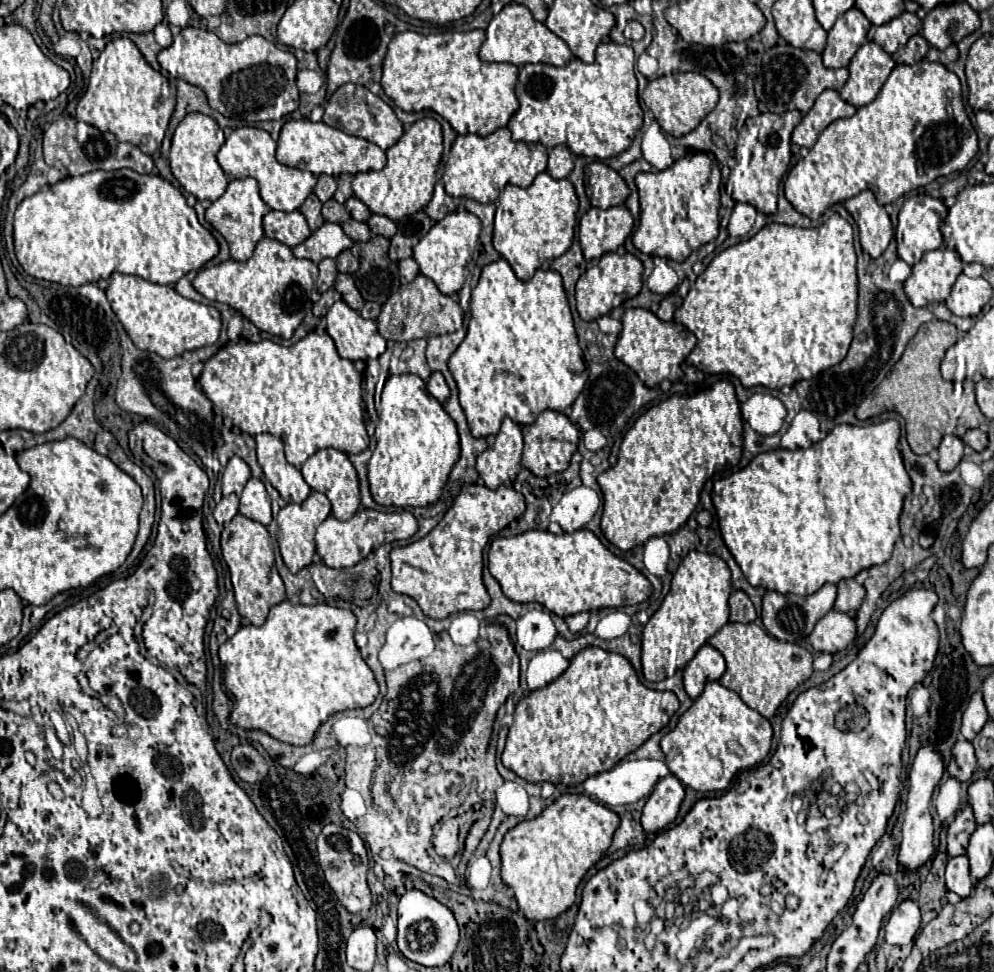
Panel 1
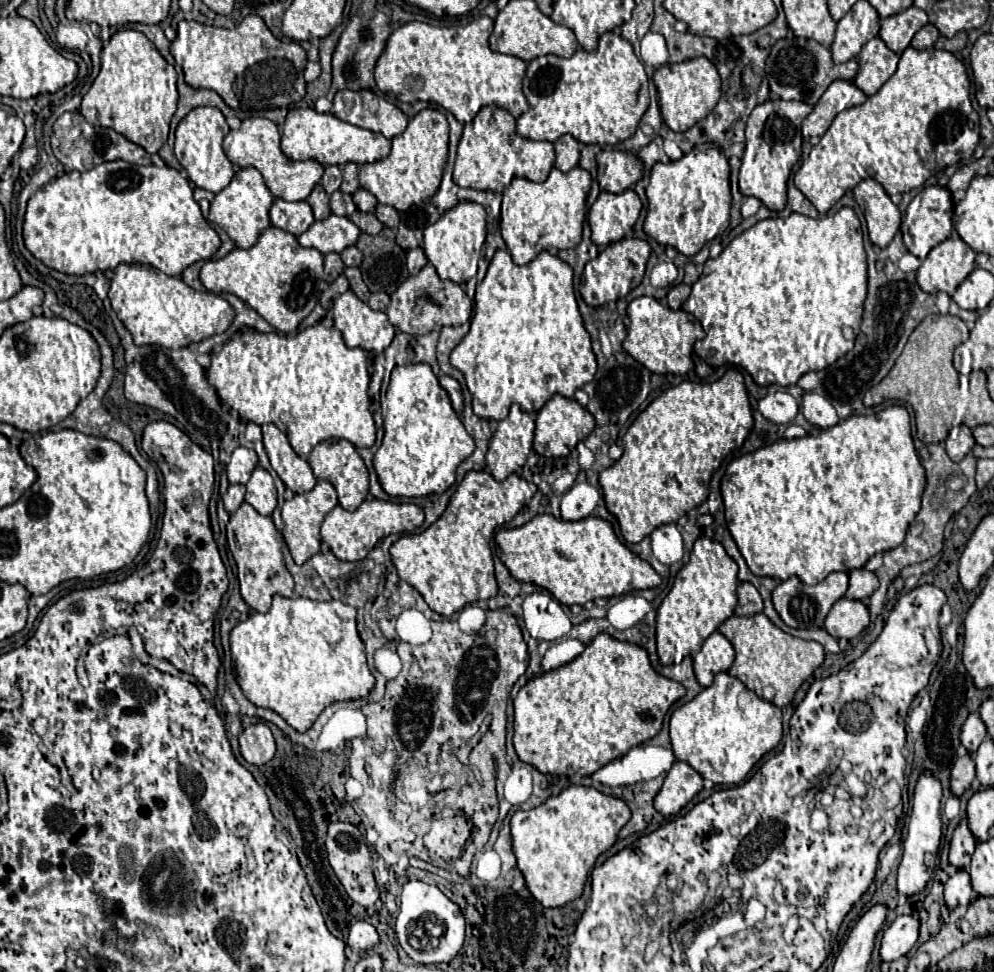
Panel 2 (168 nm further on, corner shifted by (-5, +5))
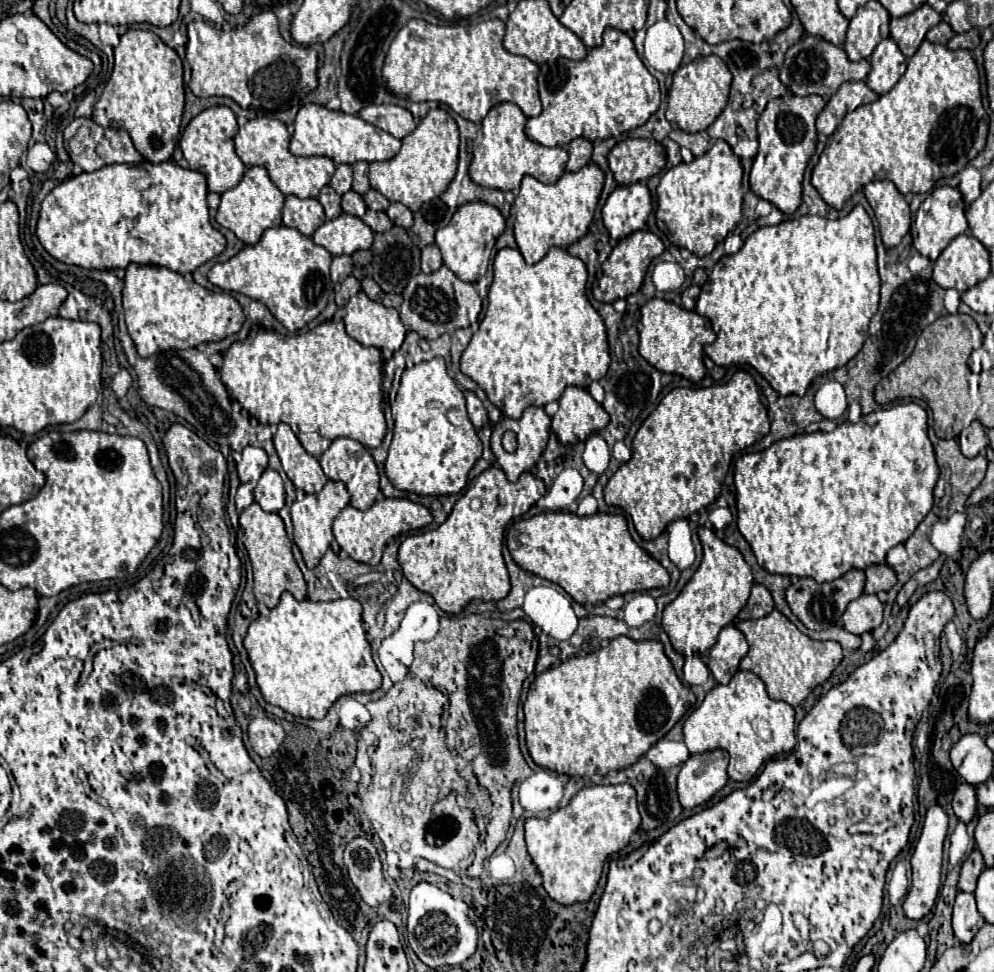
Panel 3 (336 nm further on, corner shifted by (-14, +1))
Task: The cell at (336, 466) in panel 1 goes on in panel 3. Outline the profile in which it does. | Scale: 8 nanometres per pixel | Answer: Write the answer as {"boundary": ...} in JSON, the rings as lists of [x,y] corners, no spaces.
{"boundary":[[[338,438],[330,444],[330,448],[320,456],[318,462],[330,480],[340,480],[346,484],[346,488],[350,492],[350,506],[354,506],[358,510],[368,510],[376,502],[376,498],[380,494],[378,470],[376,470],[376,464],[374,464],[370,452],[360,442],[350,440],[350,438]]]}

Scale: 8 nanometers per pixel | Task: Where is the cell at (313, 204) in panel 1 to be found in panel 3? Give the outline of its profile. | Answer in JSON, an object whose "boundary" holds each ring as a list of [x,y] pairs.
{"boundary":[[[324,186],[324,188],[320,190],[318,202],[324,206],[324,212],[326,212],[326,218],[328,218],[328,220],[338,218],[338,216],[342,214],[342,208],[340,208],[340,196],[332,190],[332,186]]]}

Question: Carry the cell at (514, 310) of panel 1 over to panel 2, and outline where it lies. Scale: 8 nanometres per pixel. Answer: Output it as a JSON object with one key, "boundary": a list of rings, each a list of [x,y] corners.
{"boundary":[[[497,250],[483,282],[477,284],[471,330],[451,352],[451,364],[463,372],[467,388],[473,394],[473,412],[481,418],[503,420],[513,402],[519,402],[525,412],[537,412],[553,394],[573,398],[575,390],[593,380],[597,372],[591,336],[583,326],[573,292],[573,268],[547,250],[525,266],[513,264],[507,250]]]}

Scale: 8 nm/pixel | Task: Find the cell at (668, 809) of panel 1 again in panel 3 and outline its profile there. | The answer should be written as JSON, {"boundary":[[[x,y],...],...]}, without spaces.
{"boundary":[[[712,750],[690,756],[678,774],[678,800],[684,810],[708,802],[726,782],[728,756],[724,750]]]}

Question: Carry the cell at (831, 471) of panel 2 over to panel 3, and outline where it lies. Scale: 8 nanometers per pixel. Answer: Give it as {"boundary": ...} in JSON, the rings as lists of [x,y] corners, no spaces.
{"boundary":[[[914,402],[910,404],[896,404],[888,410],[876,410],[860,418],[860,422],[842,422],[832,432],[814,432],[814,434],[798,434],[780,442],[774,442],[762,454],[746,454],[736,460],[734,464],[734,484],[736,484],[736,510],[738,510],[738,530],[750,544],[758,564],[770,574],[784,574],[784,576],[810,576],[818,584],[832,582],[846,574],[850,568],[864,570],[870,564],[882,564],[886,552],[898,544],[904,544],[916,526],[926,518],[932,508],[932,492],[938,480],[938,466],[934,460],[934,448],[928,440],[928,424],[926,424],[926,410]]]}

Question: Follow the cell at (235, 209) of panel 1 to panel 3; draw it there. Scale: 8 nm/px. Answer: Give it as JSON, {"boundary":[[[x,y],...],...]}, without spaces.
{"boundary":[[[250,166],[244,172],[244,178],[240,180],[240,184],[222,194],[216,222],[232,230],[244,244],[254,246],[264,234],[264,230],[276,228],[282,224],[282,206],[284,206],[284,194],[270,182],[268,172],[262,166]]]}

